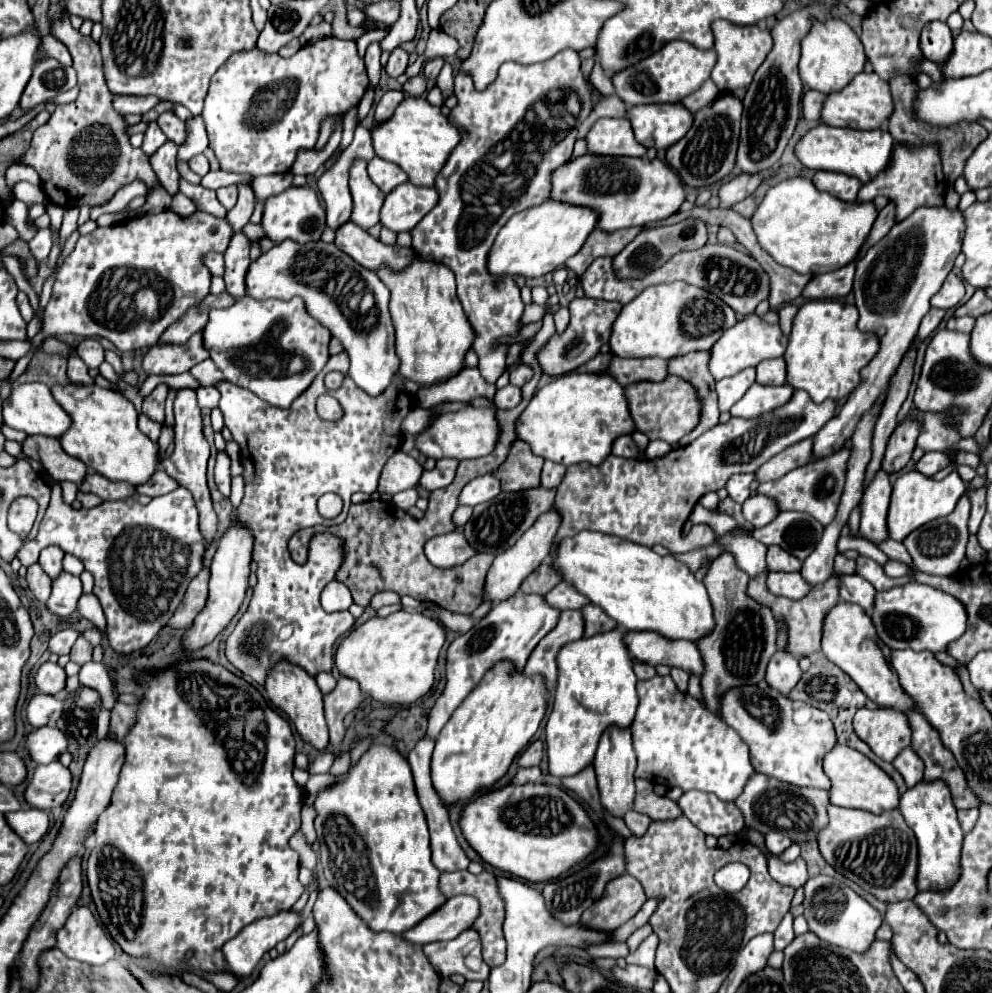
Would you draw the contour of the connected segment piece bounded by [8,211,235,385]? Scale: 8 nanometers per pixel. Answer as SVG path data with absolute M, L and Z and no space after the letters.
M163 211L157 215L141 215L133 219L125 219L113 227L97 227L93 233L79 237L75 249L65 257L65 261L57 269L57 277L53 283L51 299L45 307L45 321L41 331L30 340L31 351L16 362L9 376L12 385L25 371L34 356L34 350L42 344L48 335L81 335L81 337L103 337L111 341L119 351L135 351L143 347L157 345L163 331L175 323L189 307L201 303L201 299L209 293L211 273L203 265L203 255L209 251L225 253L229 247L229 235L233 235L233 227L227 219L217 219L213 215L197 211L191 217L179 217L173 211Z

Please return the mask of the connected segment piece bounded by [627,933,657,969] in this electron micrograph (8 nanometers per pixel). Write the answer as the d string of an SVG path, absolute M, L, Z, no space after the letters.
M651 933L651 935L627 957L627 963L629 963L629 965L645 965L645 967L653 969L655 949L657 949L657 935Z

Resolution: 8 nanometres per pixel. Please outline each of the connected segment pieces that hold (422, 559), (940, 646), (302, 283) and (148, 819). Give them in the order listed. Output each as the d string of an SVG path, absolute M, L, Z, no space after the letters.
M549 313L543 317L543 327L539 329L533 343L525 349L525 353L521 357L523 363L527 363L535 371L535 377L523 387L523 401L519 403L519 407L513 407L507 411L497 411L497 419L501 425L501 439L499 439L495 451L487 457L459 461L457 475L455 475L453 483L445 489L437 489L431 492L428 508L423 519L413 519L409 513L405 513L403 509L399 509L387 501L365 501L365 503L351 505L347 519L341 525L327 529L335 535L341 535L347 541L347 553L349 555L347 555L345 567L341 567L341 571L337 573L337 579L349 587L357 605L367 607L371 597L379 591L395 591L399 595L411 595L417 601L431 601L431 603L435 603L447 611L453 611L453 613L471 615L485 601L483 587L485 587L485 577L487 577L487 571L491 567L493 555L483 555L483 559L471 559L471 561L467 561L467 567L457 565L453 569L439 569L439 567L433 567L429 563L429 559L423 555L423 545L433 535L455 531L451 517L453 517L453 511L459 507L457 497L459 497L463 485L469 483L477 475L483 475L483 473L497 469L507 459L509 449L511 449L513 441L517 439L515 421L519 419L521 411L531 401L533 391L535 391L539 377L541 377L541 369L533 357L537 353L537 347L541 347L553 333L555 333L555 325L553 325L553 315Z
M907 583L877 593L869 617L873 619L877 637L889 649L913 649L931 653L945 651L947 645L959 639L967 627L967 613L961 601L921 583Z
M287 239L273 245L273 249L251 263L247 273L247 295L255 299L291 299L299 295L305 301L307 311L323 323L333 337L341 339L351 359L349 377L359 389L377 397L393 383L399 371L399 359L389 315L389 289L377 273L363 269L333 243L319 241L299 245Z
M207 659L183 661L173 669L141 679L141 683L145 687L145 693L143 693L143 701L139 703L137 723L123 739L127 755L119 775L119 783L113 789L113 799L109 807L97 819L95 847L87 859L87 879L89 879L91 895L97 905L97 913L101 921L107 927L109 935L115 939L115 943L119 943L119 947L129 957L145 961L145 965L153 973L181 975L183 973L181 961L185 957L189 959L191 969L203 973L225 971L225 957L221 953L223 943L235 937L245 925L261 917L275 915L277 911L291 909L301 897L301 893L305 891L305 887L297 879L299 855L289 847L291 835L301 827L301 807L303 807L301 789L293 779L295 739L293 739L291 723L285 717L281 717L277 711L273 711L267 705L267 701L249 683L237 679L225 667L215 665Z

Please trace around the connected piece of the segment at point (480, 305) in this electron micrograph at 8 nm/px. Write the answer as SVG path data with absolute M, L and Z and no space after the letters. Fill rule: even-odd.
M559 51L555 57L551 57L549 61L543 63L535 63L535 65L521 65L521 63L503 63L499 67L499 75L497 79L485 89L485 91L477 91L473 87L473 81L469 79L469 75L465 75L465 71L459 71L455 75L455 95L459 99L459 105L451 111L449 121L455 127L465 127L465 131L461 131L461 143L455 147L453 155L449 157L449 161L445 163L445 167L441 169L441 173L437 175L435 181L435 189L439 191L439 203L433 211L429 211L429 215L423 217L423 221L411 231L413 235L413 251L425 259L425 261L433 261L433 263L441 263L445 267L449 267L455 273L455 281L457 281L457 297L477 333L477 339L473 343L473 349L479 353L479 369L483 373L483 377L489 383L495 383L499 379L499 375L505 371L505 355L507 355L507 347L493 347L493 343L499 337L505 335L513 335L521 329L519 317L523 315L523 301L519 295L519 287L513 279L509 279L509 283L505 283L505 287L493 287L493 275L489 275L485 263L487 263L487 255L489 255L489 247L493 245L493 239L497 237L497 231L519 211L525 211L533 205L539 205L543 201L549 199L551 195L551 175L557 167L561 167L563 163L567 163L571 159L573 153L573 143L577 137L577 127L589 117L595 99L593 99L593 87L589 85L589 79L585 79L585 75L581 73L581 59L577 55L577 51ZM549 89L573 89L579 99L581 99L581 113L577 117L569 115L569 121L553 121L551 119L551 133L547 135L547 127L545 121L539 121L539 115L533 113L535 103L541 103L545 99L545 95L549 93ZM511 133L511 165L509 167L495 167L495 161L499 155L503 155L503 151L507 149L507 139ZM551 137L551 153L545 153L545 139Z

